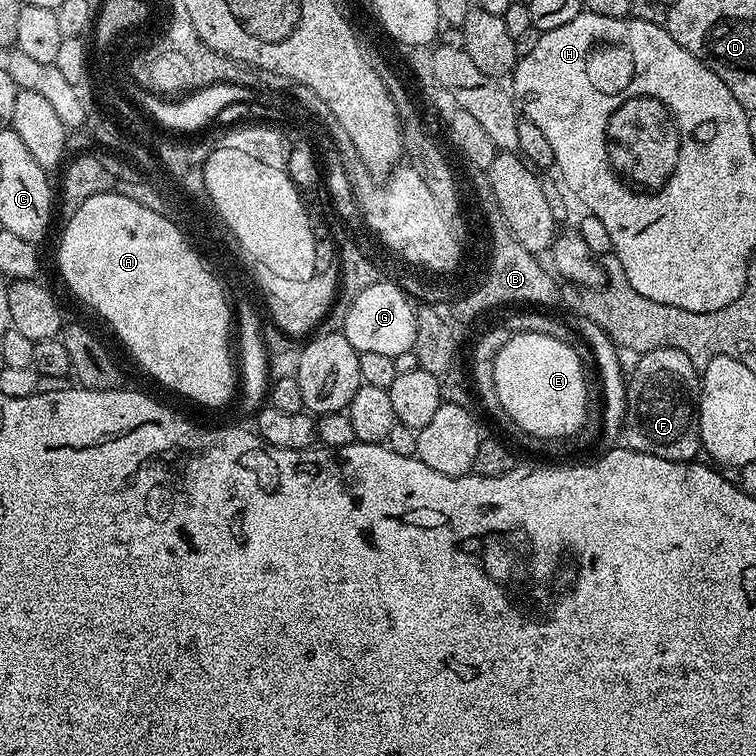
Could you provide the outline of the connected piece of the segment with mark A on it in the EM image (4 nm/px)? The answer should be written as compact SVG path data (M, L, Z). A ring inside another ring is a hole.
M98 193L87 198L79 207L78 212L66 220L64 237L60 240L60 276L68 283L68 288L84 304L89 304L110 327L116 331L116 336L128 347L128 352L157 380L165 384L172 392L193 400L196 404L205 404L208 408L220 408L228 399L233 399L238 388L238 368L234 363L234 312L230 300L220 295L218 282L213 282L210 273L204 272L200 259L194 250L186 247L185 240L180 240L178 230L166 218L158 217L154 210L138 206L138 202L123 200L118 194Z

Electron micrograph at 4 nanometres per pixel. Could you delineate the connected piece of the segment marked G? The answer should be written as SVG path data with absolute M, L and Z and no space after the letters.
M388 278L380 279L374 286L366 286L348 305L344 319L344 337L357 352L397 356L411 352L416 347L416 308L404 297L404 292Z

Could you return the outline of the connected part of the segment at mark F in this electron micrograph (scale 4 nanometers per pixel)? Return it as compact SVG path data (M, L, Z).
M659 348L643 353L640 360L626 376L627 392L625 400L628 403L625 412L625 424L622 440L627 447L636 452L650 454L654 458L666 458L667 460L683 460L692 462L701 455L699 406L701 377L695 364L682 354L682 350L673 348Z

